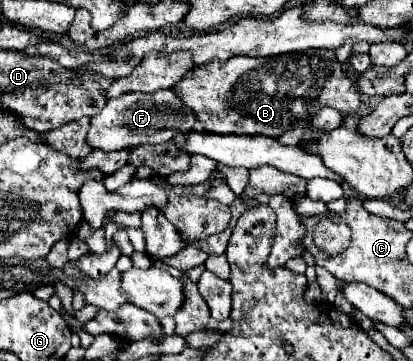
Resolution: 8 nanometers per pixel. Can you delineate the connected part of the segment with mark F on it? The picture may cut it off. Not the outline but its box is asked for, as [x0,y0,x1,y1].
[87,90,197,152]

